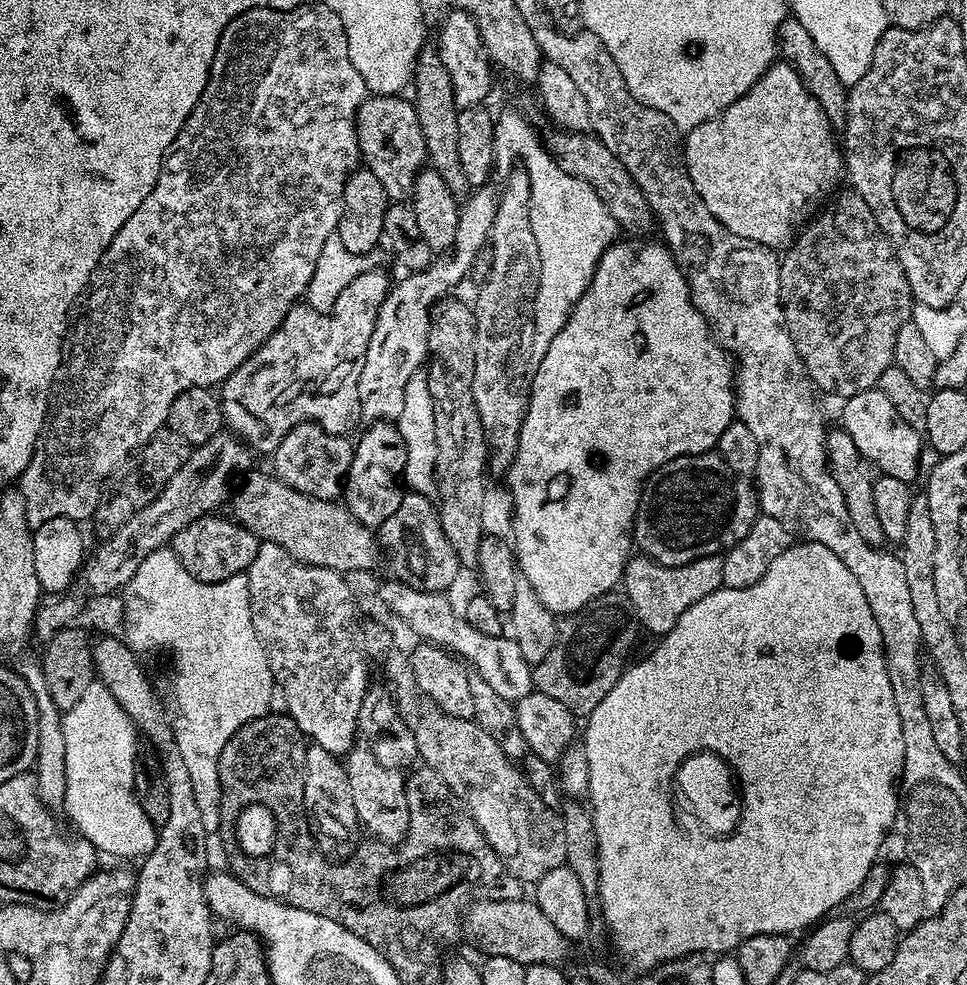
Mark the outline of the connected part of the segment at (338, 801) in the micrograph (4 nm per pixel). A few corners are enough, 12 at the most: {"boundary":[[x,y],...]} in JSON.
{"boundary":[[304,754],[304,811],[325,856],[356,851],[358,821],[344,765]]}

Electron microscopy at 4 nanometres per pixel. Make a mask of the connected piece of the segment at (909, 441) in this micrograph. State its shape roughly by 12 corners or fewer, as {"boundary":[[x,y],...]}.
{"boundary":[[876,388],[847,397],[842,427],[869,465],[915,481],[922,436]]}

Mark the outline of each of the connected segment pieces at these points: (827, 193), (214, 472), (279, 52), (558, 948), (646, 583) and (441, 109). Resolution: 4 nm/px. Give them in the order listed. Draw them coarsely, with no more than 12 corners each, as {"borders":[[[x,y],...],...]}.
{"borders":[[[774,62],[682,140],[706,210],[784,250],[837,191],[834,125]],[[221,430],[195,445],[150,506],[82,565],[92,596],[119,593],[187,524],[215,513],[253,467]],[[327,3],[251,8],[71,321],[29,524],[223,385],[361,163]],[[534,900],[476,903],[462,916],[483,955],[558,966],[573,943]],[[723,559],[628,561],[622,591],[641,629],[665,636],[724,587]],[[421,49],[412,94],[427,163],[457,198],[458,111],[437,51]]]}

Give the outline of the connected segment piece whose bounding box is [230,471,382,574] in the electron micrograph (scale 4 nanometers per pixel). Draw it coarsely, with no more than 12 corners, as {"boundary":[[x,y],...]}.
{"boundary":[[255,472],[234,519],[304,564],[341,574],[382,560],[343,503]]}

